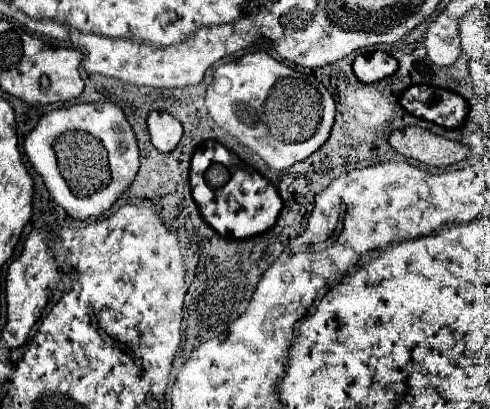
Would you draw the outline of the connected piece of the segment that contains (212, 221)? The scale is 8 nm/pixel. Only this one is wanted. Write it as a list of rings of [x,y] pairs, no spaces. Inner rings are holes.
[[[213,140],[203,142],[197,148],[197,152],[193,154],[193,160],[191,160],[191,190],[193,190],[193,200],[197,202],[203,220],[217,234],[221,234],[223,238],[233,238],[233,240],[251,238],[255,234],[269,230],[275,224],[275,220],[281,212],[281,206],[283,206],[275,186],[267,178],[263,178],[251,166],[241,164],[235,154],[231,154],[223,144],[213,142]],[[213,162],[225,164],[231,170],[231,180],[223,188],[217,188],[217,190],[209,188],[205,178],[203,178],[205,170]]]

